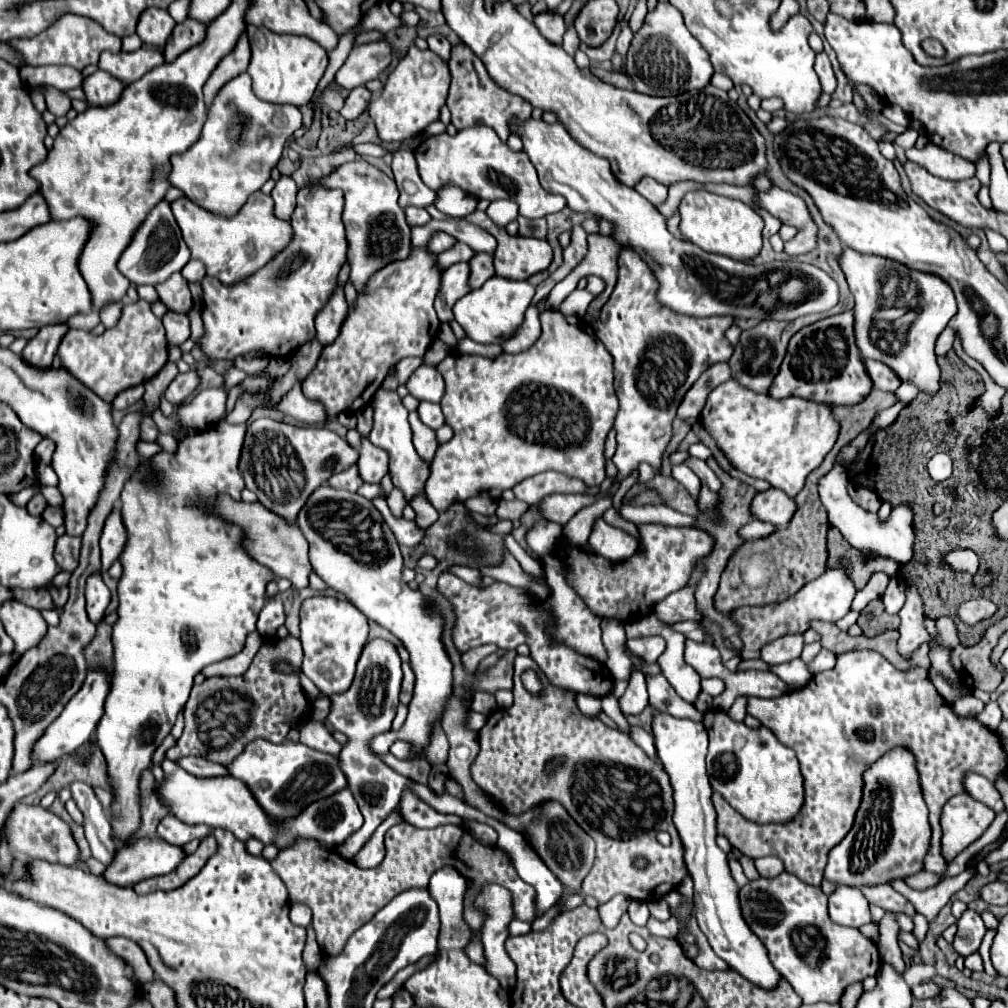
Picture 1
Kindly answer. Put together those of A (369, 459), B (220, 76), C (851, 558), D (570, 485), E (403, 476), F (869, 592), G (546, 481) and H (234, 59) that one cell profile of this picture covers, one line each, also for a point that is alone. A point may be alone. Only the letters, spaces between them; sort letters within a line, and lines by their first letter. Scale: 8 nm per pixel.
A
B H
C
D G
E
F

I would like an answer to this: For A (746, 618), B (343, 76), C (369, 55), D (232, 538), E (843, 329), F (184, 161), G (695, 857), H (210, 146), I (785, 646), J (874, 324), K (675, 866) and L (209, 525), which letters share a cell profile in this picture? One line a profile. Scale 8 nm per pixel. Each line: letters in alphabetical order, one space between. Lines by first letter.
A
B C
D L
E
F H
G
I
J
K

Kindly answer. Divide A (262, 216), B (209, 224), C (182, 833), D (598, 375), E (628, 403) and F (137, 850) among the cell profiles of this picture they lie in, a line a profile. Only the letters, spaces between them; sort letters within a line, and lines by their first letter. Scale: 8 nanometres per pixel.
A B
C
D
E
F

